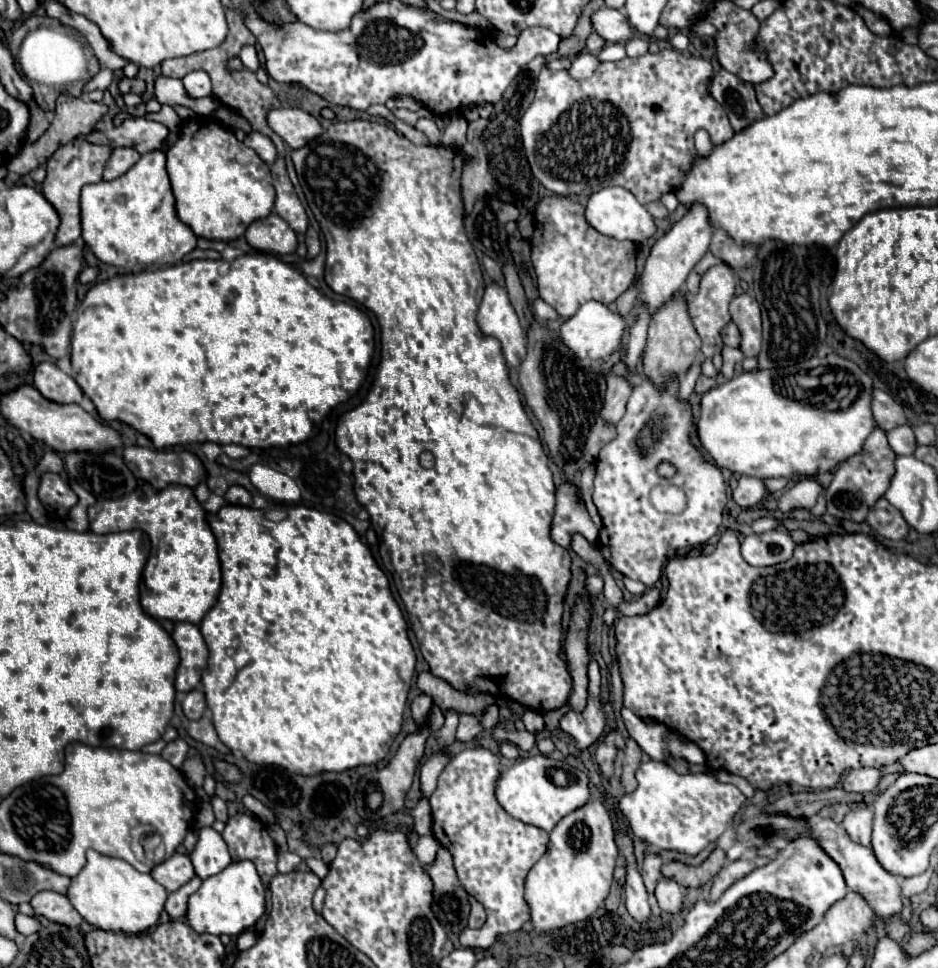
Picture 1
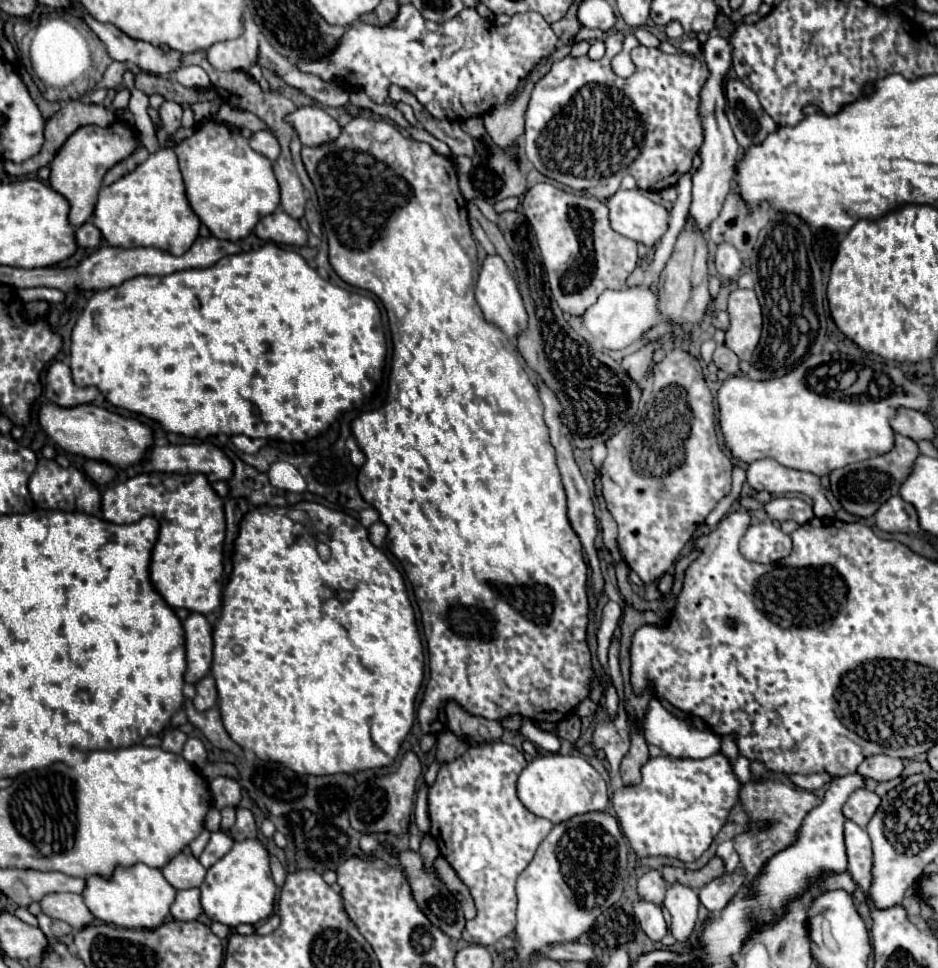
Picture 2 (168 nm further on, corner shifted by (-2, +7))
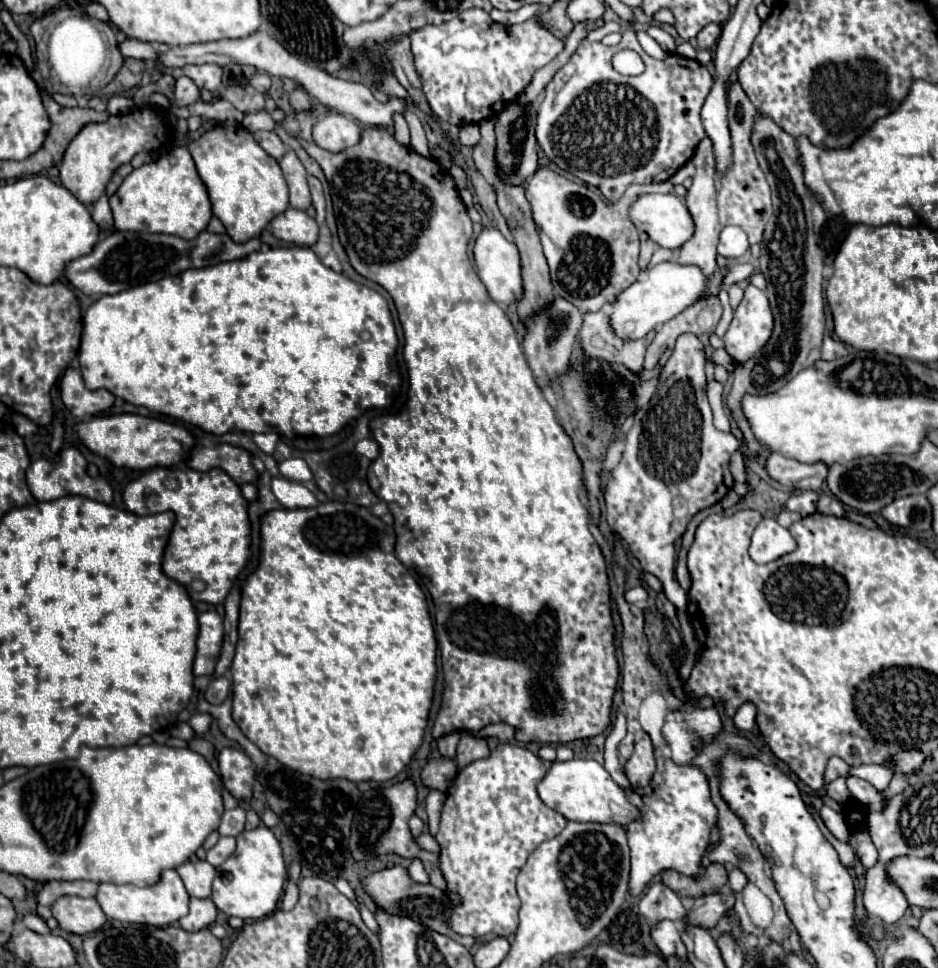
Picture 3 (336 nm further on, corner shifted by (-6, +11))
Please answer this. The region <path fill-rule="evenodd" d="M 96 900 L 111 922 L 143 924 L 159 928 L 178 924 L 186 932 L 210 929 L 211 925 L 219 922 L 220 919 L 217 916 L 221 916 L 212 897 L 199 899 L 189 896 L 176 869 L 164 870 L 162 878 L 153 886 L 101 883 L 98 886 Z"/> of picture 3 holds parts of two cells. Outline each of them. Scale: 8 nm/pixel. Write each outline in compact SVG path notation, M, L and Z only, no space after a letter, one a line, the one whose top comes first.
M176 869L164 870L162 878L153 886L139 887L136 884L101 883L96 900L111 922L143 924L163 928L178 923L188 913L190 896Z
M190 897L189 910L183 918L178 920L180 925L186 932L199 932L204 928L210 929L211 925L219 922L221 913L215 903L213 903L212 897L199 899Z

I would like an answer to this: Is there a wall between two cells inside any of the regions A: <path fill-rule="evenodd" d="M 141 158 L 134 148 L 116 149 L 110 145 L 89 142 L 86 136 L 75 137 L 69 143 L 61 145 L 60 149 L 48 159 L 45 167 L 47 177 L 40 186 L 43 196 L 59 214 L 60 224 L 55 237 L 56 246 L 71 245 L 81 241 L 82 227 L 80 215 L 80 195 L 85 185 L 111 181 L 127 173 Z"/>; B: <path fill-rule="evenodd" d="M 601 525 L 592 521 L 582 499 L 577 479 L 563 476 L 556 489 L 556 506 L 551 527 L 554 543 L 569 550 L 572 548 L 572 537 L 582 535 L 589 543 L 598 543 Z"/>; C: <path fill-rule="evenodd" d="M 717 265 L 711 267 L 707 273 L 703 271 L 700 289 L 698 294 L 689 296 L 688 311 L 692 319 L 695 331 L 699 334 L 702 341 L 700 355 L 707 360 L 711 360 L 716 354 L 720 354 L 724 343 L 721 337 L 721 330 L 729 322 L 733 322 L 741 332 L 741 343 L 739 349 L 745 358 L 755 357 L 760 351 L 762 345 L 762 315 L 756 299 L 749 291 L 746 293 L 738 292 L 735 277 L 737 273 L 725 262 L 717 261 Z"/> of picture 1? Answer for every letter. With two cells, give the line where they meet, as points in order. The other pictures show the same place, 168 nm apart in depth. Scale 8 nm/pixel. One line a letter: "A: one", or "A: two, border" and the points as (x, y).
A: two, border (115, 150), (104, 164), (103, 179)
B: one
C: two, border (738, 292), (731, 299), (728, 306), (728, 313), (732, 321)

